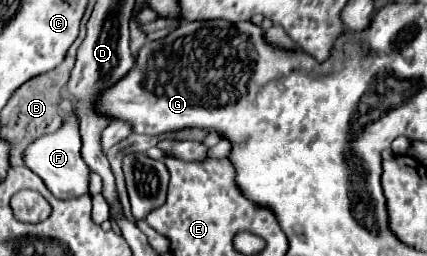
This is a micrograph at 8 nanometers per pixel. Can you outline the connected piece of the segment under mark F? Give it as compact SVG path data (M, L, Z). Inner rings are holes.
M71 99L61 101L61 111L65 111L63 127L57 133L44 135L31 143L25 151L25 165L43 179L43 183L55 197L73 199L73 197L89 193L91 169L87 167L87 163L83 163L83 157L81 157L81 137L79 137L77 115L73 113ZM31 155L35 155L35 157L31 157Z

